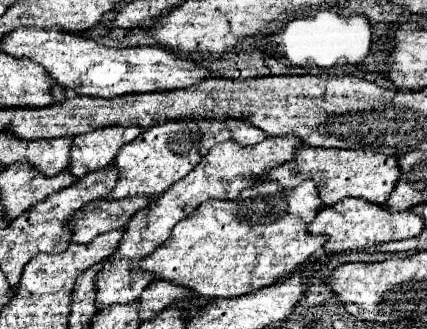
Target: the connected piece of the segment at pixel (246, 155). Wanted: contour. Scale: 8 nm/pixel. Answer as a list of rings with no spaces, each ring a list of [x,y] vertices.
[[[266,137],[262,143],[252,145],[252,147],[244,147],[236,141],[224,141],[224,143],[214,145],[208,151],[208,155],[204,155],[202,161],[184,179],[176,181],[172,189],[156,197],[152,205],[134,213],[118,249],[104,261],[102,271],[96,273],[96,279],[94,279],[96,309],[100,311],[112,303],[138,301],[142,291],[154,279],[154,277],[148,277],[148,273],[140,273],[138,263],[170,237],[178,221],[188,217],[200,203],[208,199],[236,199],[242,189],[252,185],[254,177],[264,177],[272,167],[290,161],[294,157],[296,147],[300,145],[302,143],[298,143],[296,137]]]

